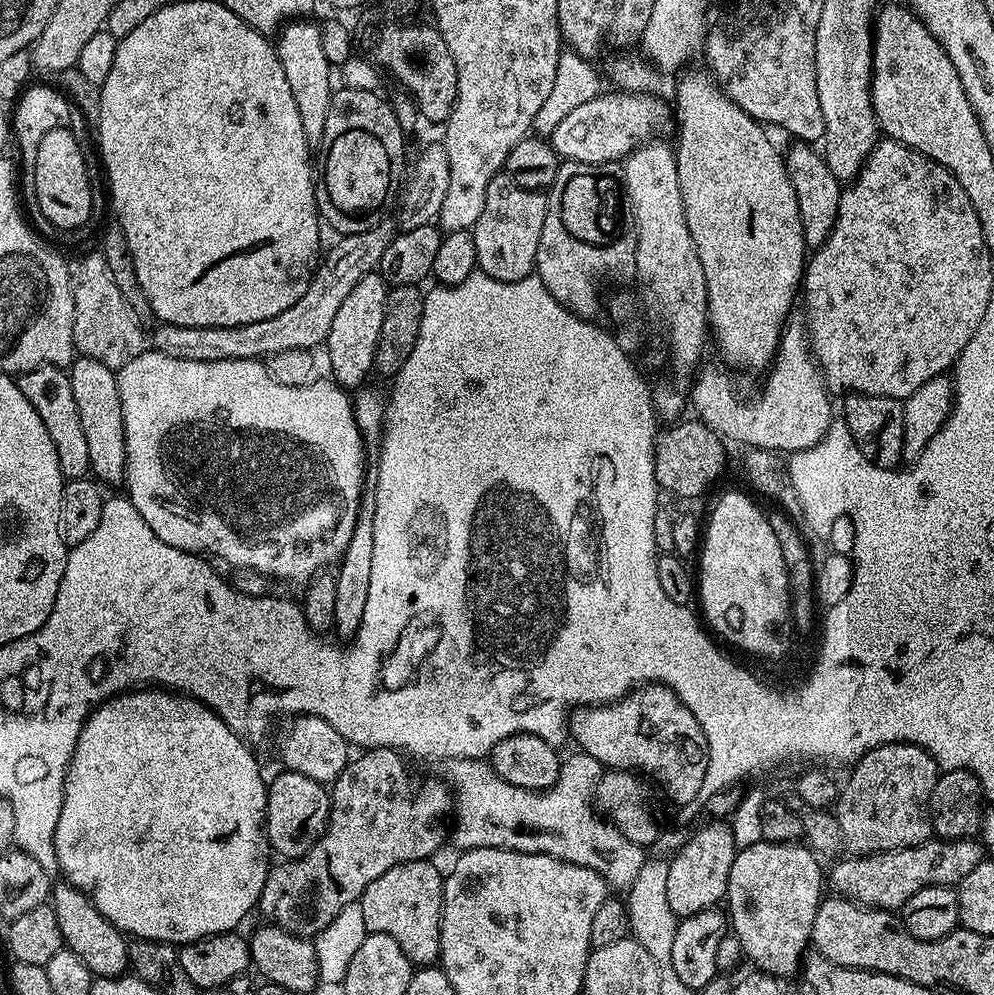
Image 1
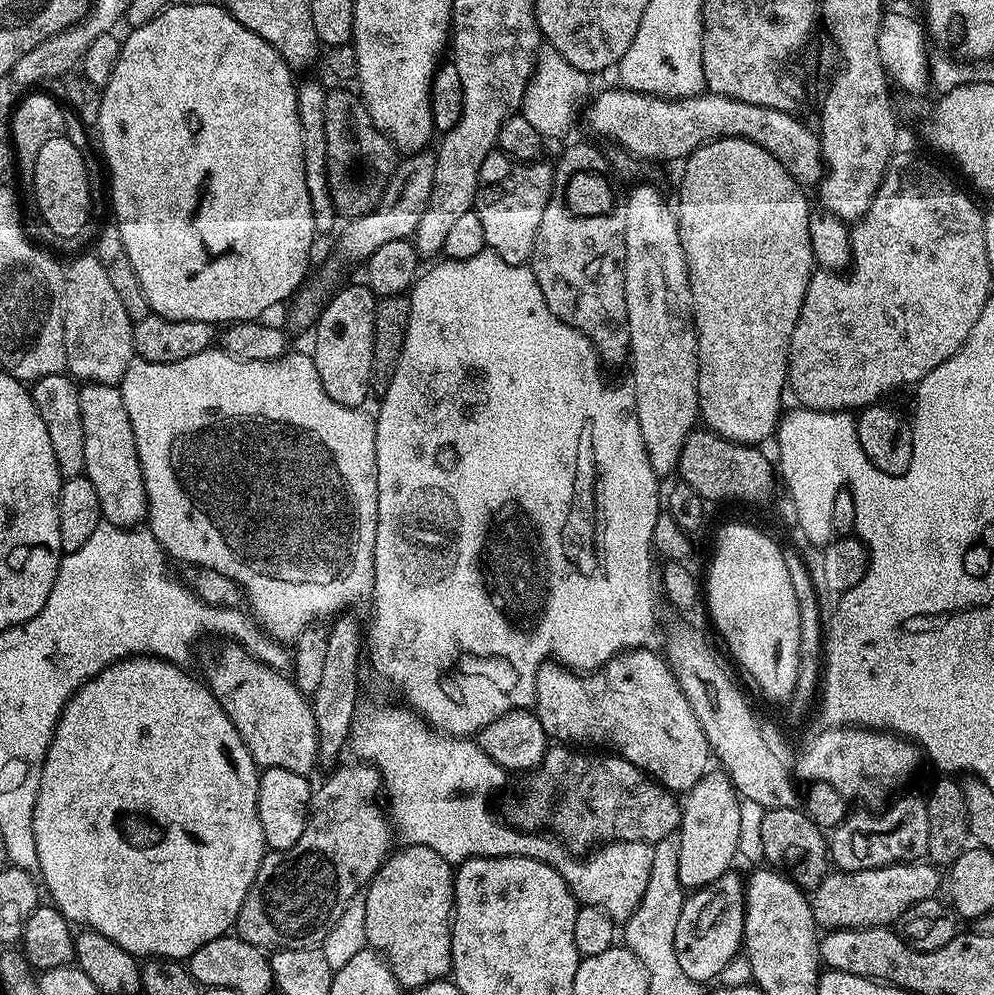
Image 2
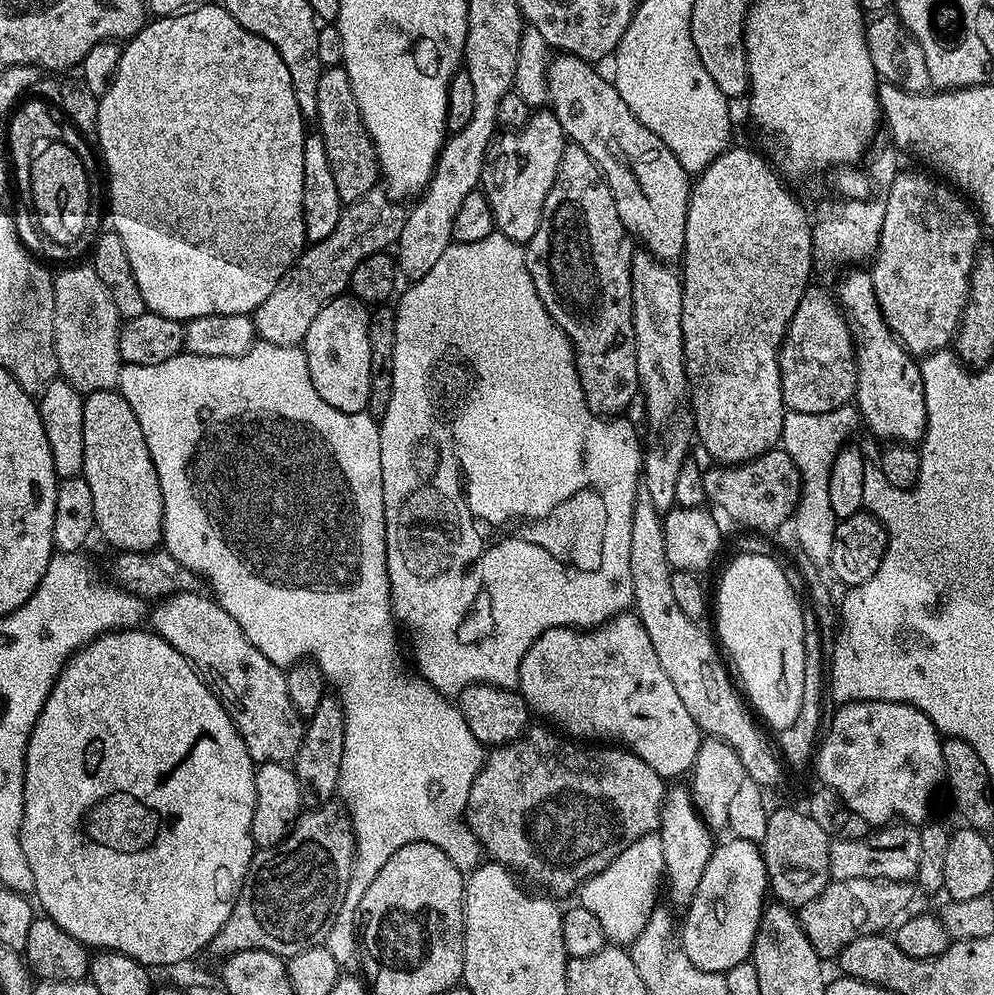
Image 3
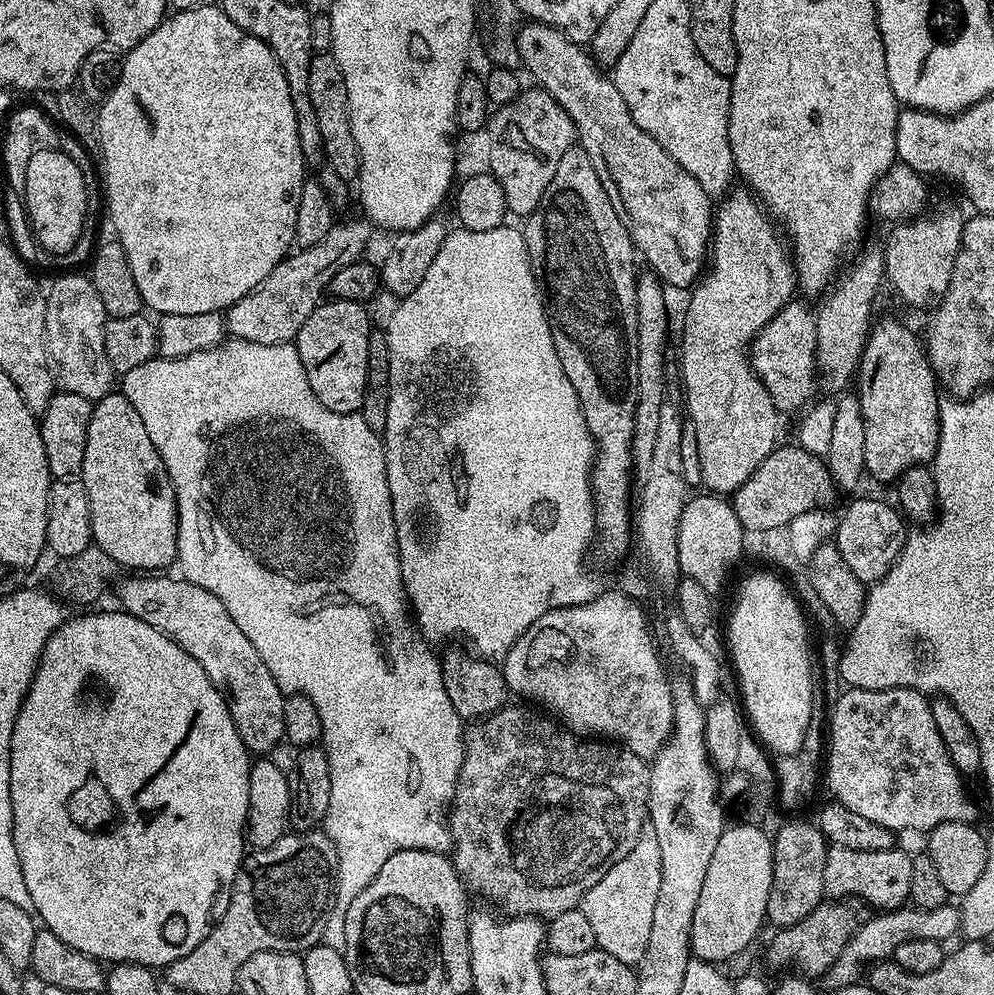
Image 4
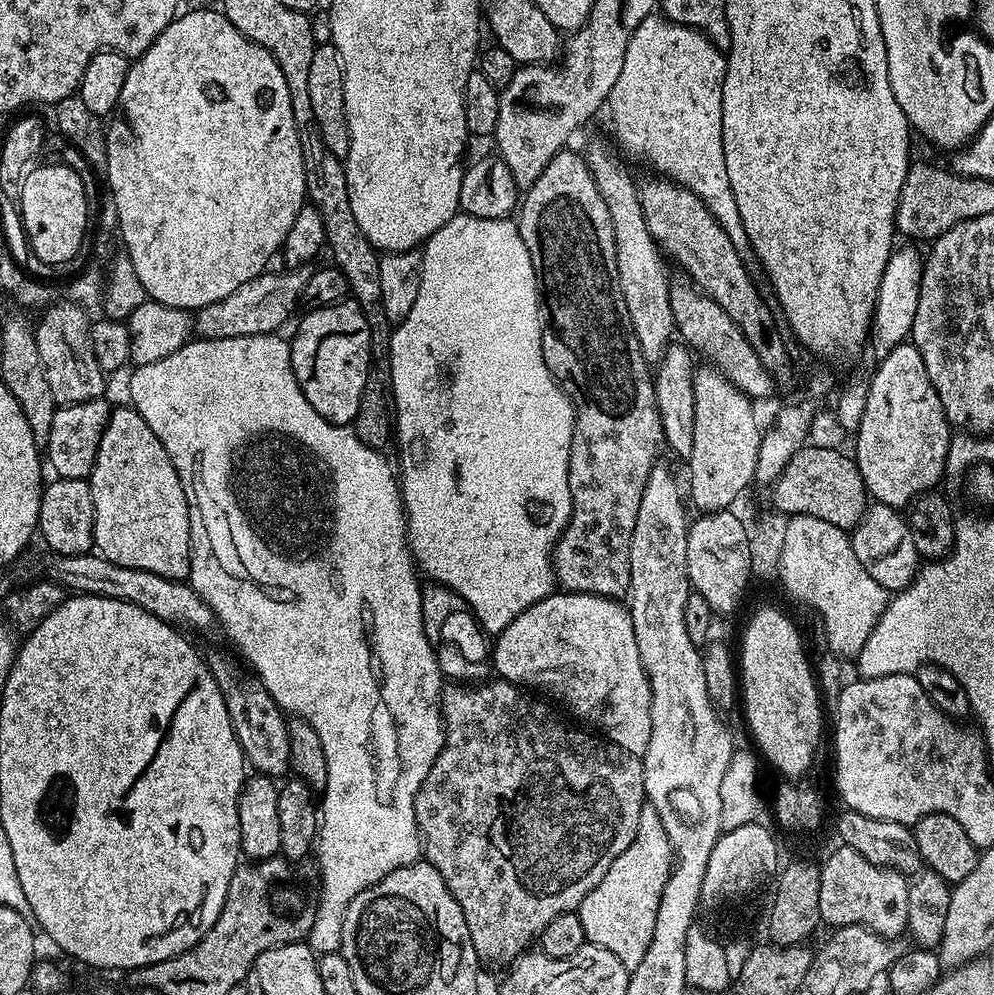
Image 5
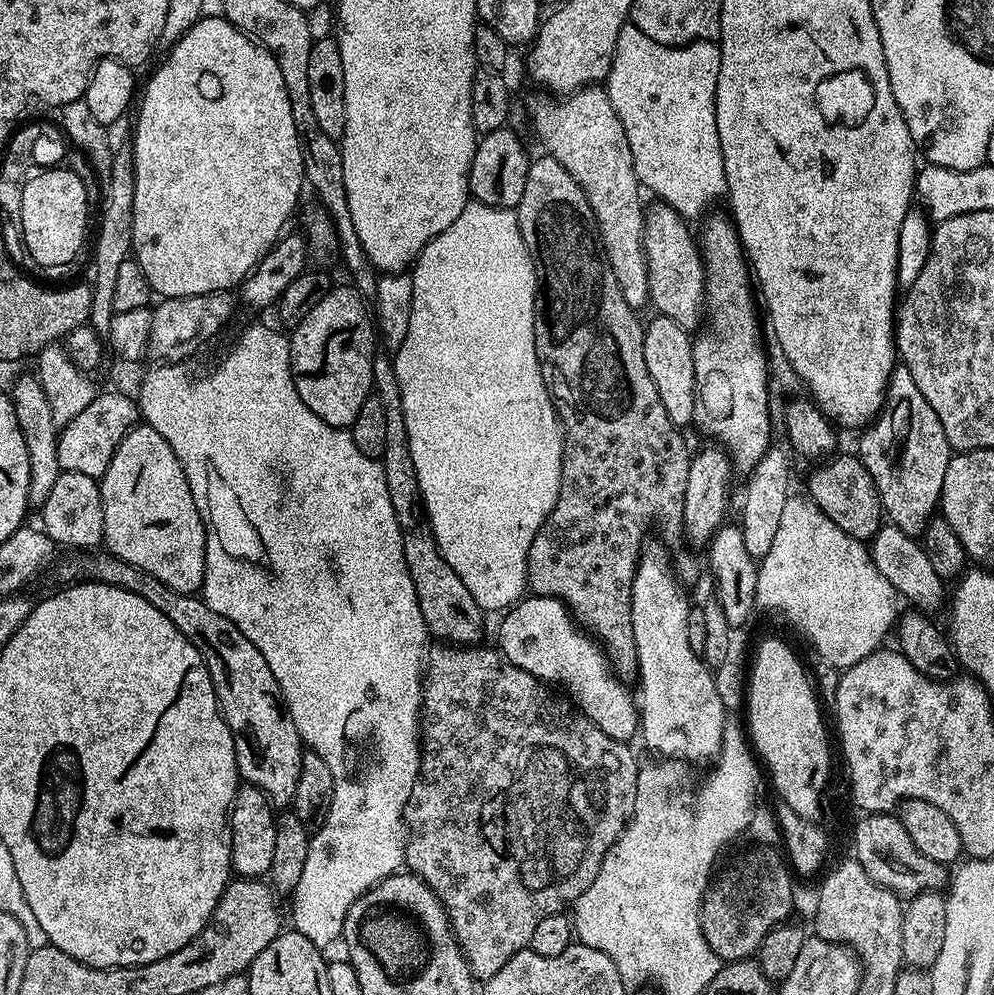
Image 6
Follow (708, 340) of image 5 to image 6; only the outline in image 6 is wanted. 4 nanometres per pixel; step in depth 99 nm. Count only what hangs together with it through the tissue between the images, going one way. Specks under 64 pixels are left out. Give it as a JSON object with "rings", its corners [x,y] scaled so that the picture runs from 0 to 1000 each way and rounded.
{"rings":[[[660,203],[651,210],[649,219],[648,219],[648,254],[650,255],[650,267],[652,268],[652,299],[655,306],[655,309],[660,309],[659,313],[663,317],[669,318],[670,320],[678,320],[678,324],[682,324],[682,328],[691,330],[693,332],[699,331],[698,328],[700,325],[705,325],[706,322],[706,311],[708,308],[708,262],[705,258],[704,251],[701,245],[701,242],[698,240],[698,233],[695,233],[692,230],[693,222],[675,209],[674,206],[667,203]]]}

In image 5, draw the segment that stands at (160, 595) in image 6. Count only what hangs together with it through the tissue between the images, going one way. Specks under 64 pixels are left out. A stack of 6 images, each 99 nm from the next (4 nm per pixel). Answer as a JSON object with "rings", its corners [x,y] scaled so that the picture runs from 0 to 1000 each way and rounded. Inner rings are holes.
{"rings":[[[209,659],[207,666],[221,690],[239,746],[245,755],[245,763],[254,768],[264,780],[282,782],[291,775],[293,766],[292,742],[287,717],[276,706],[271,695],[267,695],[261,686],[245,687],[245,683],[233,672],[233,667],[225,659]],[[283,779],[283,780],[282,780]]]}

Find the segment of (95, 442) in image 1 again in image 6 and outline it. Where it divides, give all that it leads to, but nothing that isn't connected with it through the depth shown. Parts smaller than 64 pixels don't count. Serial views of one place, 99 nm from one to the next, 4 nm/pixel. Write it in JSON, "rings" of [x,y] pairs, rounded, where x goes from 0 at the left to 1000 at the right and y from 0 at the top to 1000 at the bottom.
{"rings":[[[138,425],[127,440],[119,444],[119,452],[115,452],[111,468],[107,468],[107,476],[100,479],[99,485],[105,518],[104,550],[131,569],[139,569],[147,577],[159,581],[176,595],[200,596],[205,590],[207,573],[207,533],[195,496],[191,496],[191,484],[187,484],[183,464],[179,464],[175,452],[171,452],[171,444],[150,426]]]}

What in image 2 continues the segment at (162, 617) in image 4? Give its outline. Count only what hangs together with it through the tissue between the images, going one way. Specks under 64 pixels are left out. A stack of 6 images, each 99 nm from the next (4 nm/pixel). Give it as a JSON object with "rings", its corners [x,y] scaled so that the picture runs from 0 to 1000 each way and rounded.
{"rings":[[[232,649],[221,659],[221,664],[209,675],[207,686],[213,692],[215,702],[227,714],[231,726],[239,734],[243,746],[252,754],[256,766],[263,773],[283,772],[284,774],[296,774],[296,778],[304,778],[313,781],[314,771],[319,771],[320,765],[320,730],[316,724],[311,701],[298,690],[293,682],[283,674],[264,667],[258,660],[253,659],[247,652],[240,649]]]}

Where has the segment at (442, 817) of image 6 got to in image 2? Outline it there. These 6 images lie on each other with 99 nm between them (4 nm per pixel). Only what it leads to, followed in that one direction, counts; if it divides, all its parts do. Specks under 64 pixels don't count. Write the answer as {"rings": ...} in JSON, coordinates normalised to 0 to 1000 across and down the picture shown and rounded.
{"rings":[[[571,750],[552,751],[547,765],[530,777],[527,801],[517,805],[511,812],[510,823],[518,831],[524,834],[547,834],[551,827],[555,827],[554,835],[579,858],[591,857],[617,844],[658,849],[670,842],[670,838],[683,833],[685,805],[671,792],[660,787],[651,776],[619,758],[592,761],[578,760],[574,755],[578,756]]]}

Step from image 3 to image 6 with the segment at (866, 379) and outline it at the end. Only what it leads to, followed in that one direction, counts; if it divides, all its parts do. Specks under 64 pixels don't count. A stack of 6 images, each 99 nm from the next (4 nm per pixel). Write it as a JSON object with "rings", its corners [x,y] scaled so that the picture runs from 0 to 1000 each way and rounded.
{"rings":[[[898,370],[889,408],[867,437],[863,457],[871,472],[875,472],[875,480],[879,480],[892,526],[908,537],[925,541],[943,518],[948,483],[960,452],[954,446],[948,424],[944,424],[944,416],[928,400],[928,392],[924,392],[913,370]]]}

